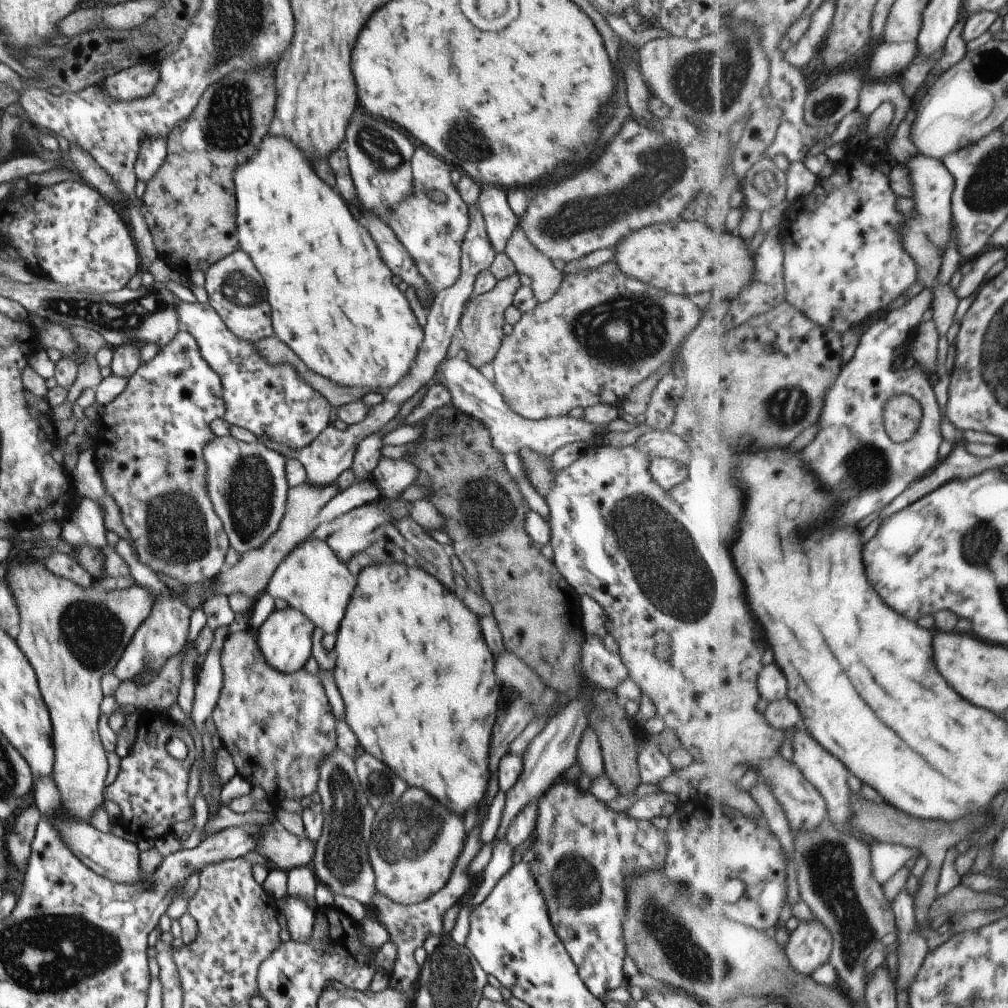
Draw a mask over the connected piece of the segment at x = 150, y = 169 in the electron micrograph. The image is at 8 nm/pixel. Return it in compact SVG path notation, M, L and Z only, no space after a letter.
M168 136L162 138L146 138L142 140L138 150L137 161L134 165L134 172L137 180L147 182L158 172L166 158Z

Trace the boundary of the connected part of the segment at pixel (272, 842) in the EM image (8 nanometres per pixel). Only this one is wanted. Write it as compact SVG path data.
M278 821L256 836L256 852L265 856L274 869L289 871L311 866L316 847L308 838L298 838Z

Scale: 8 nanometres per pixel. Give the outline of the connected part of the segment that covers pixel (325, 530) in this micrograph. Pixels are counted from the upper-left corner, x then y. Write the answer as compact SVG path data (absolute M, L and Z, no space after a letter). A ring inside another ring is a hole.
M345 514L334 517L318 526L310 536L308 542L304 540L292 552L284 558L282 564L276 568L274 576L270 578L266 594L272 598L282 598L289 606L300 610L315 626L321 628L326 634L337 634L339 624L344 616L350 596L356 588L358 576L354 576L348 566L340 562L341 557L336 558L337 552L332 550L329 539L332 528L340 526L344 522ZM316 540L328 540L316 542Z

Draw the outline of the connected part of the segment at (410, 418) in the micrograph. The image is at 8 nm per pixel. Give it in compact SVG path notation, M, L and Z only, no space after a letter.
M434 381L426 390L419 404L416 405L408 416L401 420L398 426L422 423L434 410L453 404L448 388Z

